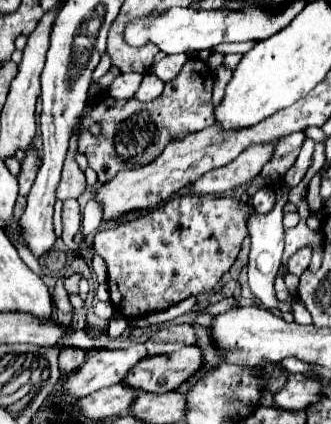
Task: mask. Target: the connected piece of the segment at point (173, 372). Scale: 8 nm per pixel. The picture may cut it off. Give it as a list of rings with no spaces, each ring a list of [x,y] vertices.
[[[188,345],[170,355],[152,355],[148,359],[142,359],[124,377],[124,383],[150,393],[168,393],[196,375],[202,365],[202,347]]]

